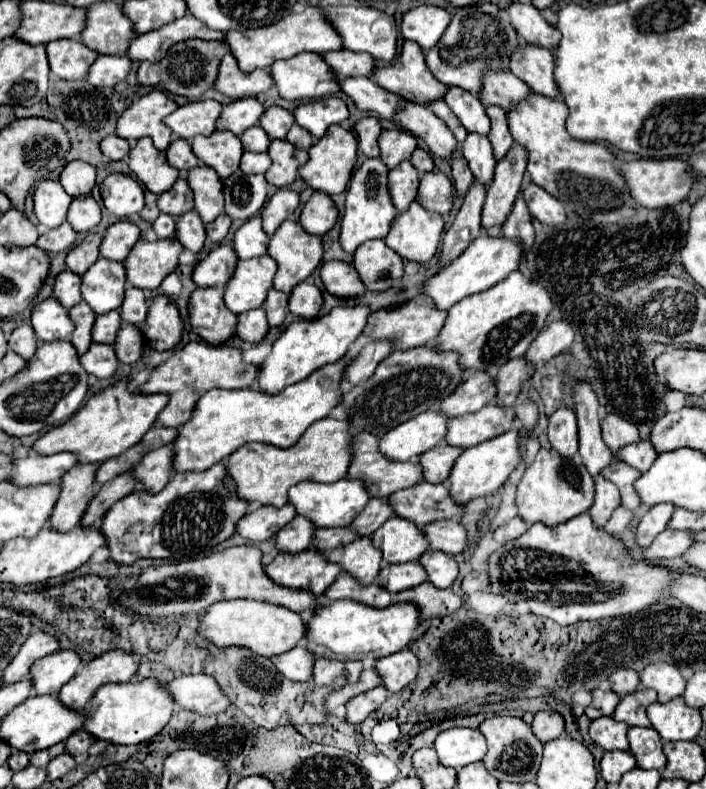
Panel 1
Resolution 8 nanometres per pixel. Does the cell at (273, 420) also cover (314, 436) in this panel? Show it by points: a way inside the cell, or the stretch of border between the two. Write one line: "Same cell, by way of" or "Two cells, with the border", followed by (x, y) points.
Two cells, with the border (256, 442), (274, 445), (283, 449), (291, 448), (300, 440), (304, 432), (312, 424), (316, 423), (316, 420), (329, 416)

